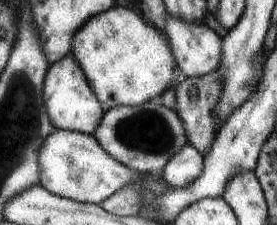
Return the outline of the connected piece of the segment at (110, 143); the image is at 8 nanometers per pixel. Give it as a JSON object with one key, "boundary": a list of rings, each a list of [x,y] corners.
{"boundary":[[[173,87],[165,89],[159,97],[153,97],[138,105],[117,105],[107,109],[100,118],[94,133],[98,145],[117,162],[128,166],[138,173],[158,174],[169,160],[185,143],[183,125],[172,109],[175,104]]]}

